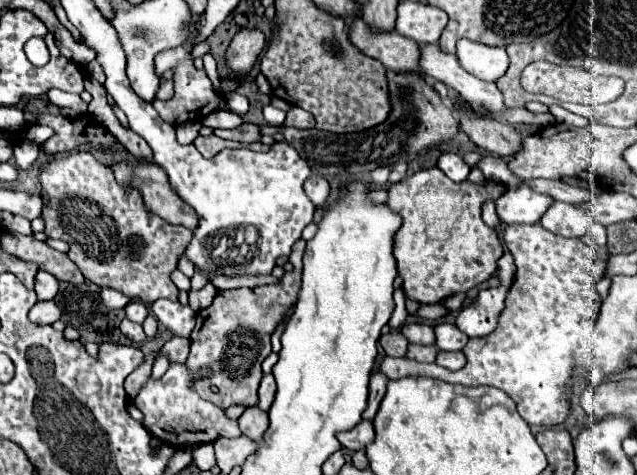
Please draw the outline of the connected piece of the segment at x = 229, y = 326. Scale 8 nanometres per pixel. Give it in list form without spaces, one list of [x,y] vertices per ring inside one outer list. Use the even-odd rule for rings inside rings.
[[[302,238],[292,246],[290,262],[294,264],[294,272],[286,272],[278,284],[218,290],[214,302],[196,314],[196,326],[190,336],[192,346],[190,346],[190,356],[186,360],[190,374],[198,374],[202,368],[210,368],[212,372],[206,378],[194,380],[194,392],[200,398],[206,398],[220,408],[228,408],[232,404],[244,406],[246,410],[238,418],[238,426],[242,428],[242,434],[252,438],[254,442],[260,442],[264,432],[268,430],[268,414],[256,408],[258,386],[262,380],[260,364],[270,354],[272,330],[282,320],[288,306],[294,304],[298,298],[304,246],[306,246],[306,240]],[[210,386],[216,386],[218,390],[212,392]]]

